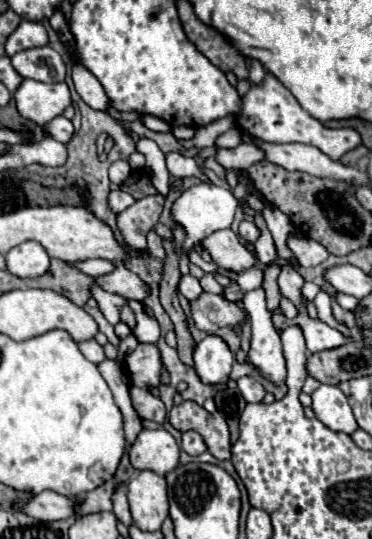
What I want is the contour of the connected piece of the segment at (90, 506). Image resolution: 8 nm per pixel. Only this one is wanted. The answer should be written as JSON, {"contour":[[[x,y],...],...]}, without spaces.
{"contour":[[[113,480],[101,484],[99,488],[95,488],[93,492],[85,494],[85,504],[79,508],[81,514],[89,514],[89,512],[103,512],[103,510],[113,510]]]}

